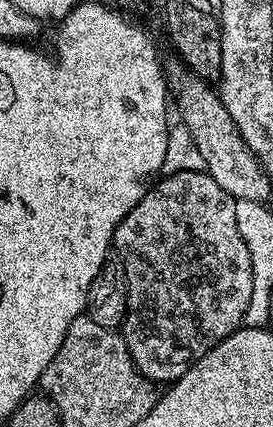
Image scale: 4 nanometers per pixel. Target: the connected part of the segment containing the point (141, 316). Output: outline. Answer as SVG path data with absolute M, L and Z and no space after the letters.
M197 171L168 173L160 176L148 188L141 203L137 203L137 207L133 207L133 211L129 211L129 215L125 215L125 219L121 219L121 223L115 229L113 249L123 263L127 280L127 310L121 326L123 342L127 344L127 350L137 371L141 371L141 375L145 375L153 382L170 383L181 375L185 375L185 371L189 371L191 365L200 361L210 349L217 347L217 343L221 343L230 333L243 325L243 316L249 307L249 295L253 295L253 263L249 259L249 247L245 239L241 239L241 231L237 231L235 203L236 200L229 195L229 191L224 191L205 171L202 173Z

